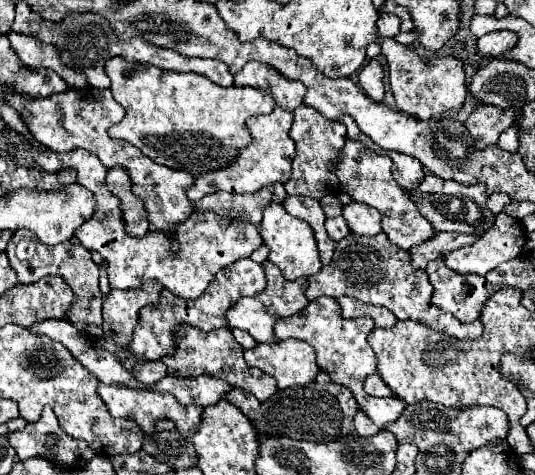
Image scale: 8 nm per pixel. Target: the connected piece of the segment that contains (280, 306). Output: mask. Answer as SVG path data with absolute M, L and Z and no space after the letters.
M263 262L263 270L267 276L267 286L261 292L261 296L251 296L251 298L241 298L239 302L235 302L227 314L225 320L229 324L229 328L241 328L245 332L249 332L257 342L277 342L273 340L273 324L275 324L275 316L293 316L297 314L301 308L305 308L305 304L309 304L309 300L305 298L305 290L307 290L307 278L289 282L281 276L281 270L273 264L273 262Z

